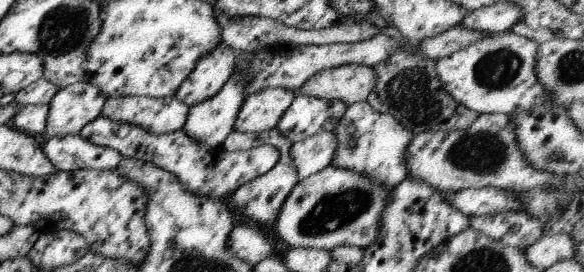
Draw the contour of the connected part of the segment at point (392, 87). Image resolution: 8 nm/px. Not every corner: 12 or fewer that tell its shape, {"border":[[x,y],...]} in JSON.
{"border":[[396,50],[365,101],[414,135],[468,128],[435,60]]}

